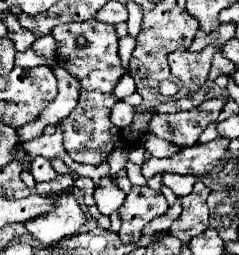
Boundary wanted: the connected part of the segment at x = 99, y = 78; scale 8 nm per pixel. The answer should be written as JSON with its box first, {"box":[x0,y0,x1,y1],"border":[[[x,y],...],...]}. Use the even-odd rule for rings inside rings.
{"box":[52,20,126,166],"border":[[[88,20],[88,22],[72,22],[64,26],[56,26],[56,30],[52,30],[52,36],[58,42],[58,48],[56,48],[58,64],[80,80],[78,104],[60,122],[64,132],[64,148],[74,162],[98,166],[108,158],[114,144],[120,140],[120,130],[110,122],[110,110],[118,102],[118,98],[112,96],[114,86],[126,72],[118,56],[116,28],[100,20]],[[78,36],[86,38],[84,48],[76,46]]]}

